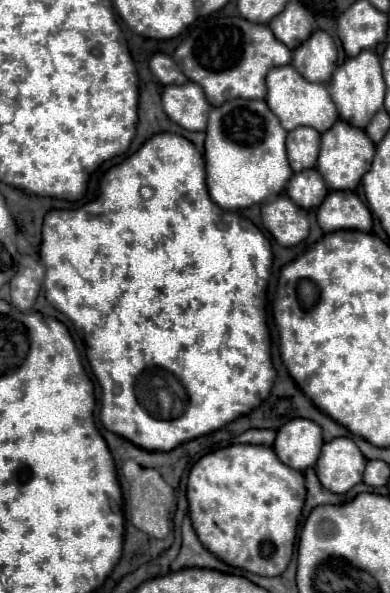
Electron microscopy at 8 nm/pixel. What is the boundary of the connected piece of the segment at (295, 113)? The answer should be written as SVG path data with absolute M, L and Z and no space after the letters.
M292 65L274 67L268 73L266 83L268 83L266 103L276 113L276 117L280 119L280 123L286 131L292 131L294 127L300 127L300 125L308 125L308 127L314 127L318 133L324 133L338 119L336 105L332 103L326 85L308 83Z

